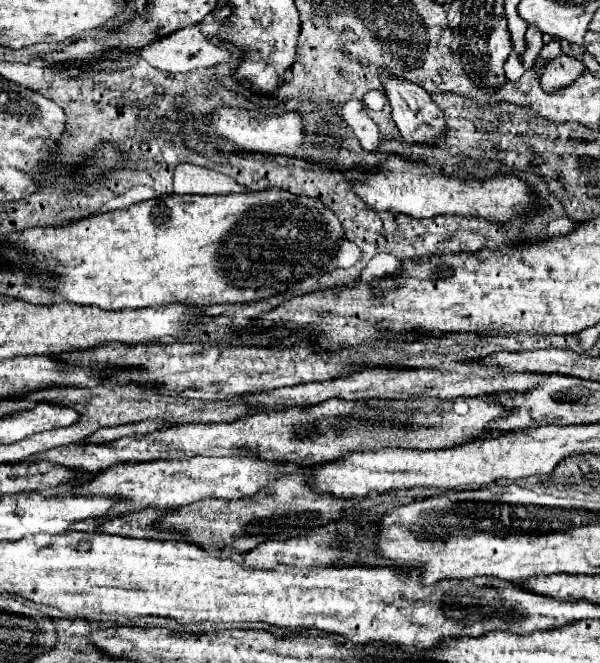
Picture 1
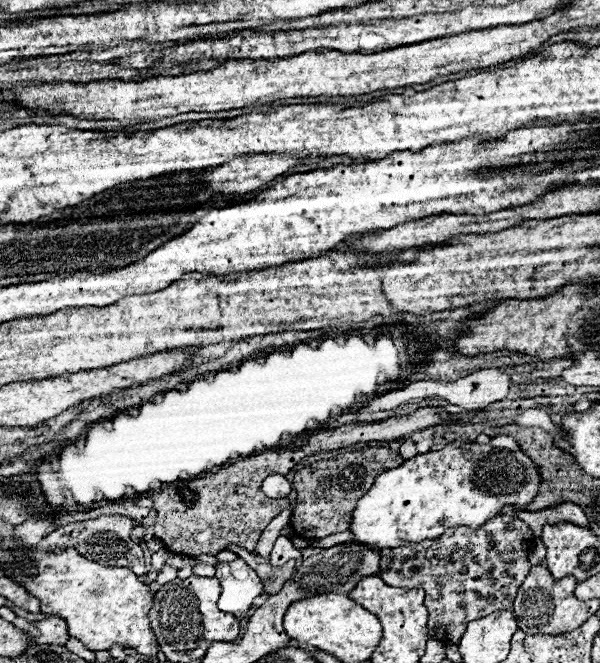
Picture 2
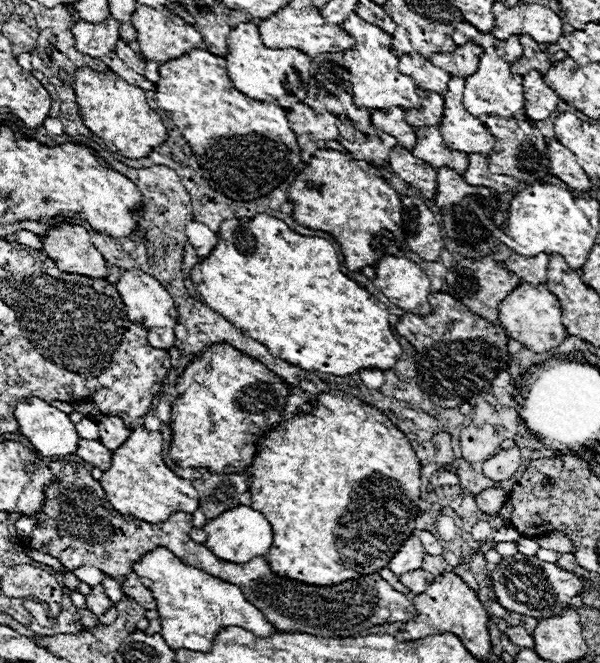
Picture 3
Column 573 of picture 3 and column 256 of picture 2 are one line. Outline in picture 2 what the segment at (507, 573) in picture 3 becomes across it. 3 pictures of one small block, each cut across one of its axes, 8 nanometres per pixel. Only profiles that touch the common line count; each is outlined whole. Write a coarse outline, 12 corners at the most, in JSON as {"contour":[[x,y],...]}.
{"contour":[[240,558],[220,562],[218,608],[246,614],[264,590]]}

